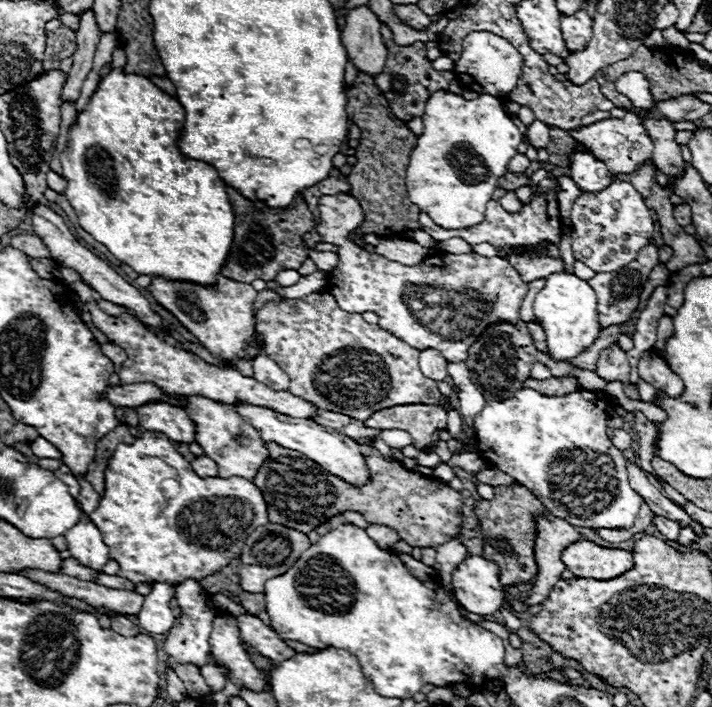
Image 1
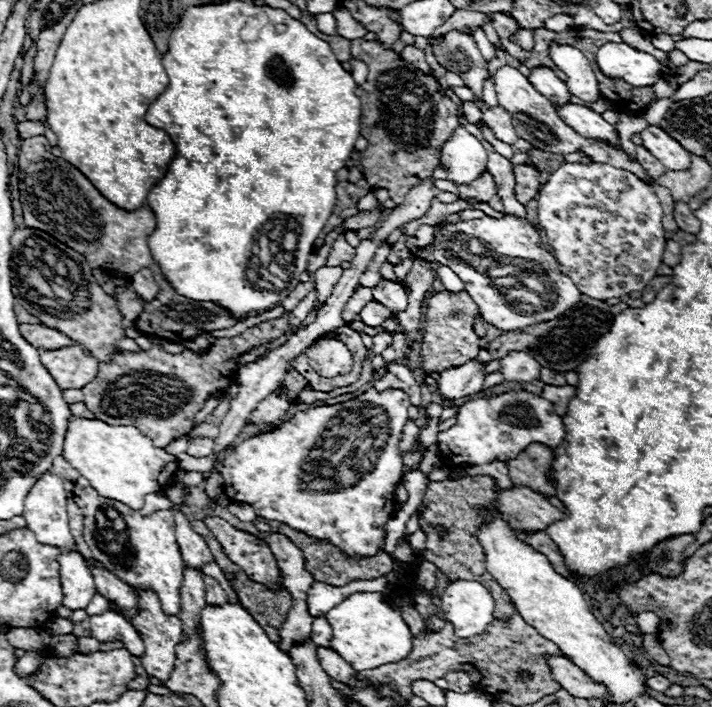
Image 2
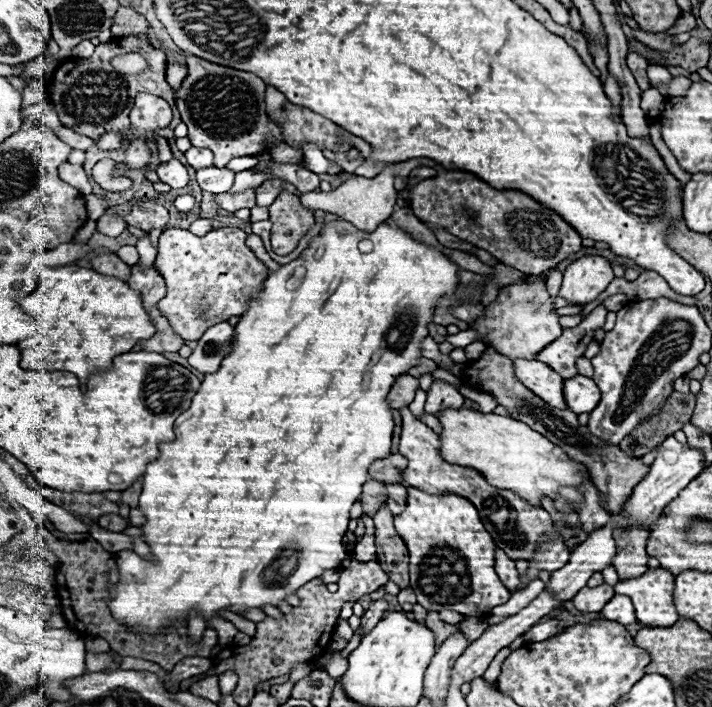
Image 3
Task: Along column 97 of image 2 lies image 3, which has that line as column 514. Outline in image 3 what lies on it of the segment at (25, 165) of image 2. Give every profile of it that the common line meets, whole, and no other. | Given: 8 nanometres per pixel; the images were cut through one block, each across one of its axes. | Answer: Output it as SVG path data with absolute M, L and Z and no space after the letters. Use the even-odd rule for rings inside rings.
M446 170L418 182L410 190L410 208L424 224L446 228L450 234L488 250L498 262L524 274L544 274L582 246L580 234L552 208L520 190L496 190L466 170Z

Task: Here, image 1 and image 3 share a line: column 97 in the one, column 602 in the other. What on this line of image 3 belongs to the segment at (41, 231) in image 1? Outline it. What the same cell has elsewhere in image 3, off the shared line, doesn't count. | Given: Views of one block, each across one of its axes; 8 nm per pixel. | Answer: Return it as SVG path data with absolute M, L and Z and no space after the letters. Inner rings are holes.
M582 256L566 268L560 296L572 304L584 306L596 300L612 282L612 278L612 266L604 256Z

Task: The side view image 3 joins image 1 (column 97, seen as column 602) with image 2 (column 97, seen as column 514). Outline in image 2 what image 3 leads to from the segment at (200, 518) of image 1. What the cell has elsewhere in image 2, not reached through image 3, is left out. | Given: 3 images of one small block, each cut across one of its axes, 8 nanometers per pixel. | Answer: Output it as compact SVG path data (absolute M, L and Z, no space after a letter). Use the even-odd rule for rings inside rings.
M74 416L68 424L62 456L72 468L88 478L90 486L100 496L118 500L134 510L142 508L146 494L166 492L178 470L176 456L168 454L164 448L156 448L152 440L140 434L134 426L110 426L100 420Z

